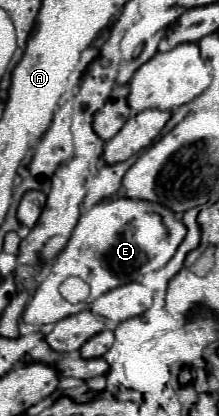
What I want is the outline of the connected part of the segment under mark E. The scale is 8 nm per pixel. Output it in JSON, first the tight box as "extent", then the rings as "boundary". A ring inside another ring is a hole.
{"extent":[23,195,187,327],"boundary":[[[115,195],[99,201],[93,209],[81,215],[77,227],[73,229],[71,239],[67,241],[63,251],[55,257],[51,271],[41,281],[31,303],[23,311],[23,321],[41,327],[45,323],[57,323],[73,313],[79,313],[81,309],[85,309],[83,305],[93,303],[99,295],[115,287],[127,285],[135,281],[139,275],[161,269],[175,255],[185,235],[187,235],[185,223],[179,221],[175,213],[163,205],[143,199],[131,199],[125,195]],[[71,275],[77,275],[87,285],[91,285],[91,295],[87,297],[85,303],[77,307],[65,301],[57,291],[57,287]]]}

